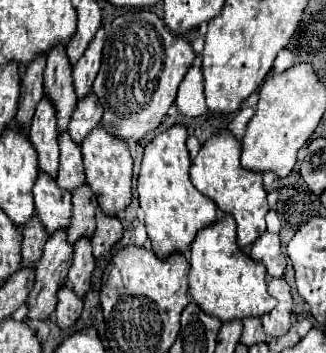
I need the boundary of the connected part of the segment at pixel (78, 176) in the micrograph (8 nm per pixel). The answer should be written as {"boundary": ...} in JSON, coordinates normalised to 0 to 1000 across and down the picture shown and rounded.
{"boundary":[[[209,371],[184,377],[178,405],[184,405],[184,479],[178,479],[172,518],[190,535],[221,541],[221,535],[233,535],[239,524],[258,518],[252,433],[245,433],[245,416],[209,382]]]}

